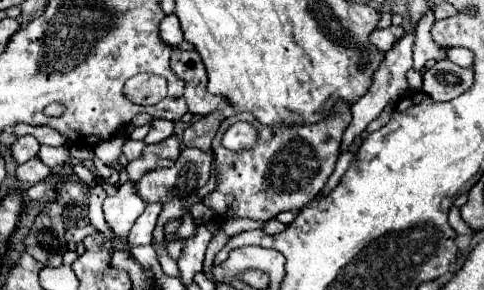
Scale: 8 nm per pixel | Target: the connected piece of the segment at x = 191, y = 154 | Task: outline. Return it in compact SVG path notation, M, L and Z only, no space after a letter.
M184 148L172 168L158 168L158 170L144 174L144 178L136 184L138 194L148 204L162 202L162 214L160 214L156 230L154 230L154 240L164 242L164 224L174 218L182 220L184 212L190 210L190 206L200 200L198 190L210 180L210 174L212 174L212 152L204 152L198 148Z

